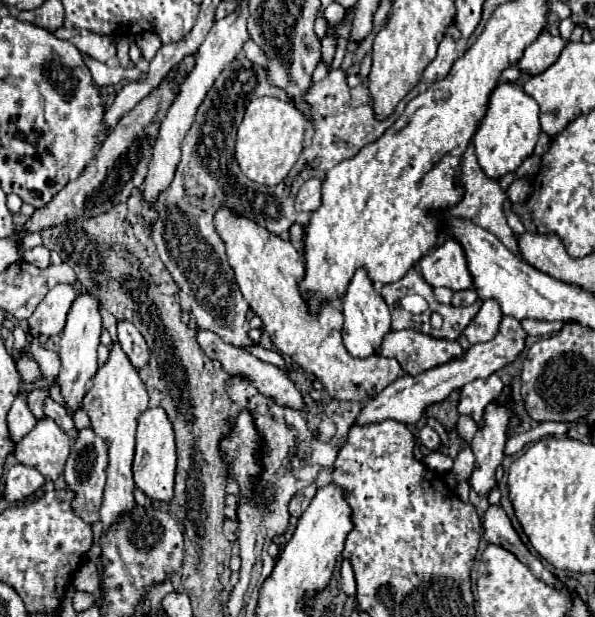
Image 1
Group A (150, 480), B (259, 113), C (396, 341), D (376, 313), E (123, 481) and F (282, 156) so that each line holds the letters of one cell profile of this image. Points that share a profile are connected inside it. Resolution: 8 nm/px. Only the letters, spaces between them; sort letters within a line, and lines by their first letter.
A
B F
C
D
E

